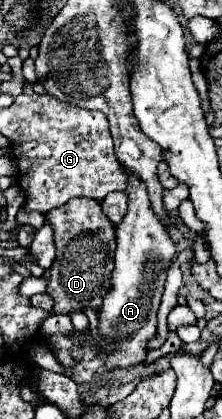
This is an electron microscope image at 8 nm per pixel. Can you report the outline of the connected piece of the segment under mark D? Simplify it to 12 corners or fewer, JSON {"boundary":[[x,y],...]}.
{"boundary":[[96,199],[46,213],[54,313],[100,311],[116,227]]}

